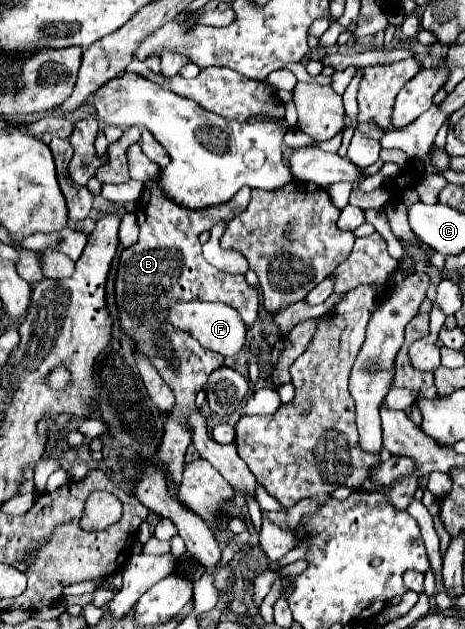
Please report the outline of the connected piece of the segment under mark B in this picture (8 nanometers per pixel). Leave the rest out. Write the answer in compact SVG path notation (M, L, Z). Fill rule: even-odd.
M140 143L128 149L130 161L130 177L136 181L146 183L138 203L136 203L136 217L140 225L140 239L132 247L124 249L118 263L114 293L116 293L116 307L120 319L120 331L130 337L134 349L150 359L156 367L160 377L172 389L176 403L170 413L166 413L164 421L164 435L156 449L156 457L162 465L168 465L168 473L173 481L180 486L184 469L184 457L188 447L192 445L192 431L186 425L186 415L200 411L196 407L196 393L204 387L206 377L224 363L224 355L204 349L196 339L188 333L172 327L164 313L174 303L188 303L194 299L204 299L208 302L223 302L234 307L243 321L252 326L259 313L259 293L246 283L244 275L224 273L212 267L200 251L198 235L208 231L212 223L220 219L232 219L232 215L240 215L250 203L250 187L242 187L230 201L222 205L212 205L206 209L188 209L172 199L160 189L160 167L142 153Z

